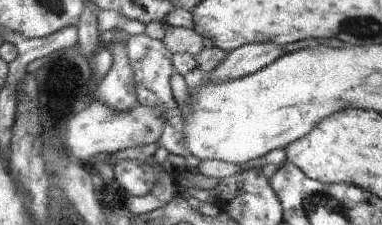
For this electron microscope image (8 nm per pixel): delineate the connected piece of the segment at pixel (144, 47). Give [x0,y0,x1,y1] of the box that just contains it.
[101,29,199,174]

